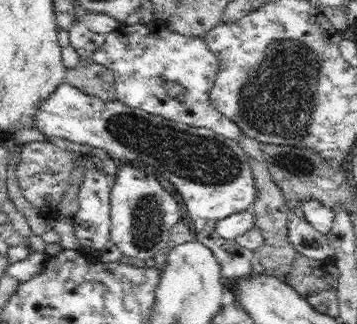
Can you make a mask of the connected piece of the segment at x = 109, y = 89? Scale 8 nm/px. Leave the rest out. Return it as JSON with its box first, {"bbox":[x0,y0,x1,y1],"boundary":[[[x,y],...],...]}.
{"bbox":[64,63,117,102],"boundary":[[[91,63],[67,69],[64,82],[105,102],[117,99],[113,73],[102,64]]]}

